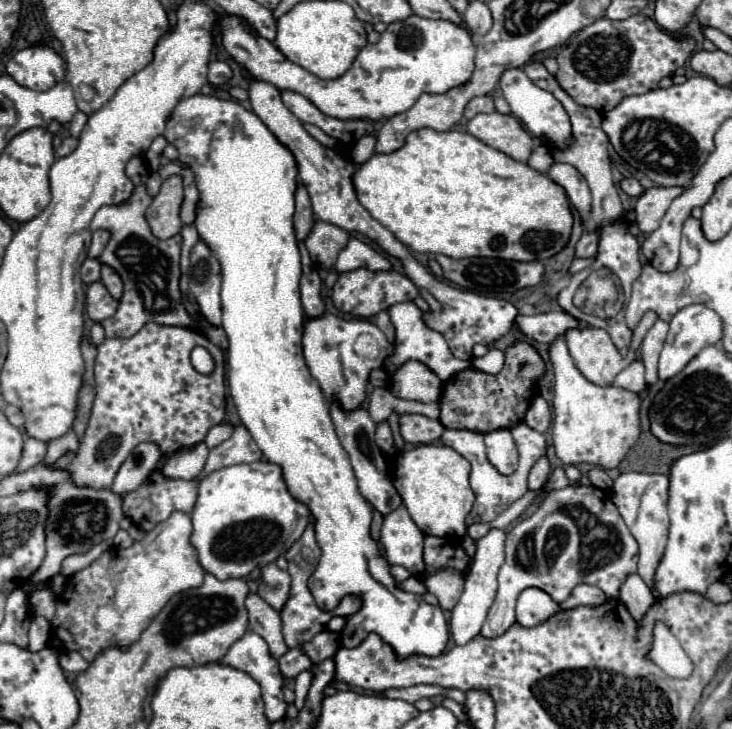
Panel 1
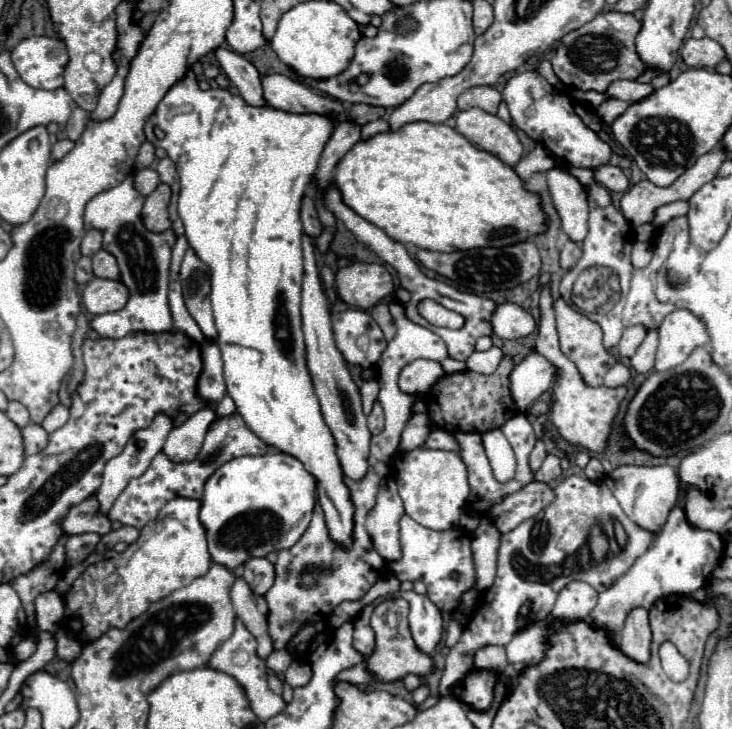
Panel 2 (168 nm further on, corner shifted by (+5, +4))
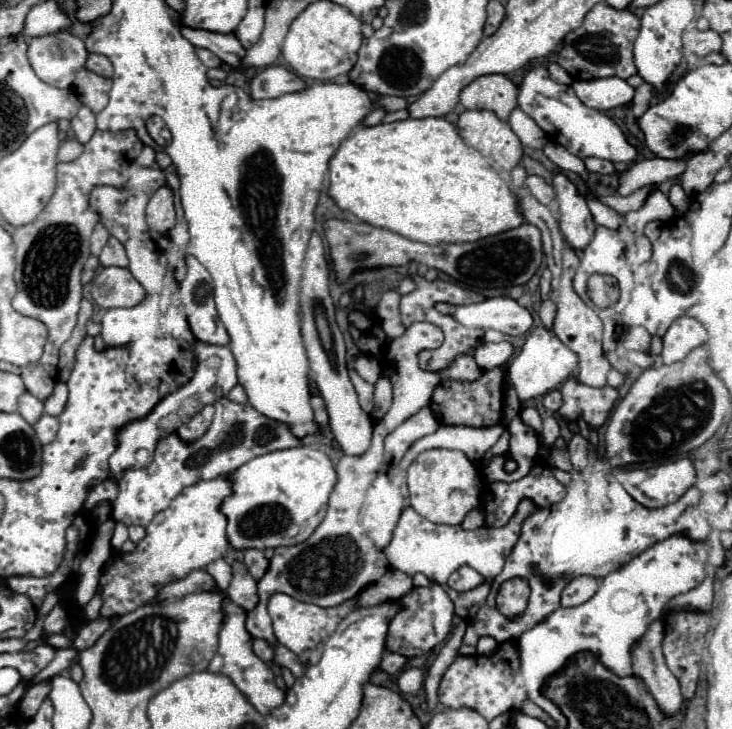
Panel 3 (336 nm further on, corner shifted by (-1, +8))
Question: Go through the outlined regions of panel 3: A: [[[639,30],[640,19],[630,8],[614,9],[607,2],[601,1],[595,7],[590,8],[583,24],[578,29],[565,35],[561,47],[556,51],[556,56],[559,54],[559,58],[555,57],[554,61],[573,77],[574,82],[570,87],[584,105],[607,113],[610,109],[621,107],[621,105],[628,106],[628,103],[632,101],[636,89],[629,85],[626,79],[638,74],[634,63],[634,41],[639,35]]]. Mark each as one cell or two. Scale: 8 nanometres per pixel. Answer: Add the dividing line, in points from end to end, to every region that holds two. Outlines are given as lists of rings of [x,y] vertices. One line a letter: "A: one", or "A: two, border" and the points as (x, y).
A: two, border (625, 79), (619, 76), (607, 76), (603, 78), (574, 80)

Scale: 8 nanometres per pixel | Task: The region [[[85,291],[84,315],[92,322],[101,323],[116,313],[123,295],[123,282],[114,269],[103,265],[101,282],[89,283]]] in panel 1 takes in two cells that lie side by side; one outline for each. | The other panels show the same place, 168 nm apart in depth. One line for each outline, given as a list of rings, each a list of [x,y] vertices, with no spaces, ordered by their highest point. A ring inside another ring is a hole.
[[[103,265],[101,268],[101,283],[115,300],[119,300],[123,295],[123,282],[118,273],[110,267]]]
[[[101,282],[89,283],[85,289],[84,315],[92,322],[101,323],[116,313],[119,300],[115,300]]]

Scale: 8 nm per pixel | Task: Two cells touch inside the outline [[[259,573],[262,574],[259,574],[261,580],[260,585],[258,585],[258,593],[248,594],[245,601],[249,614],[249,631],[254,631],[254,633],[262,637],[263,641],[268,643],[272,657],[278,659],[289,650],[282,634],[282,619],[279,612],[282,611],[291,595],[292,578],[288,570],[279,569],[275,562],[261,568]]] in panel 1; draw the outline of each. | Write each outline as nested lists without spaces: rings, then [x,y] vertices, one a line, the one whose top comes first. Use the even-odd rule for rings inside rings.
[[[275,562],[269,563],[259,570],[260,585],[258,596],[266,601],[267,605],[282,611],[291,595],[292,578],[288,570],[279,569]]]
[[[248,594],[245,601],[249,614],[249,631],[254,631],[268,643],[272,657],[278,659],[285,655],[289,648],[282,634],[282,619],[277,609],[266,604],[258,594]]]

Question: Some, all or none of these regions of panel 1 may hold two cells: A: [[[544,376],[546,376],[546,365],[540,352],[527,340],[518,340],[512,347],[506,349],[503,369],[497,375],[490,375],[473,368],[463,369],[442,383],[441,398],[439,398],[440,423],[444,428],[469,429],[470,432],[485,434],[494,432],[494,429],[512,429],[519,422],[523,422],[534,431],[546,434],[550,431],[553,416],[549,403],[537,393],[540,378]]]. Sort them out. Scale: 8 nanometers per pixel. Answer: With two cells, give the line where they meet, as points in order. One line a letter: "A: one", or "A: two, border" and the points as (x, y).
A: two, border (537, 393), (530, 400), (528, 408), (522, 417), (523, 421)

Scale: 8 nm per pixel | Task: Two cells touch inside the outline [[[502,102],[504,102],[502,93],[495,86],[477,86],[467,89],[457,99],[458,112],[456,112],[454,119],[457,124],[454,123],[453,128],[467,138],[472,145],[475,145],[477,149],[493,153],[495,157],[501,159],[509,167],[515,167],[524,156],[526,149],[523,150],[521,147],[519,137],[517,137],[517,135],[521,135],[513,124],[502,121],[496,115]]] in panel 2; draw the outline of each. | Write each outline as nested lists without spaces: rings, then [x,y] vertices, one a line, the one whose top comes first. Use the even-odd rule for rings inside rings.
[[[477,86],[464,91],[457,99],[458,111],[479,108],[491,115],[498,113],[500,103],[504,102],[502,93],[495,86]]]
[[[479,108],[466,109],[456,112],[454,122],[456,121],[453,128],[458,133],[477,149],[493,153],[509,167],[515,167],[526,152],[519,143],[519,131],[496,114],[491,115]]]

